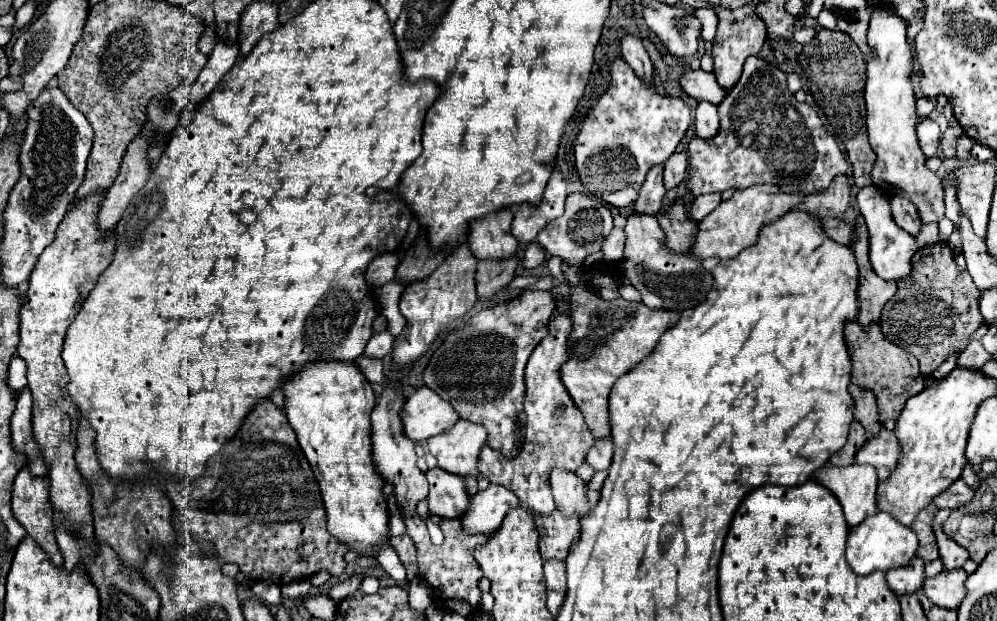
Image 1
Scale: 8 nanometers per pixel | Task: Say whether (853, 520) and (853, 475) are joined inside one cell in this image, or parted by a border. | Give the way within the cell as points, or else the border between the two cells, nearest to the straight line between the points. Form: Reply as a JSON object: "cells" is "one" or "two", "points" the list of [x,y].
{"cells":"one","points":[[854,501],[848,483]]}

